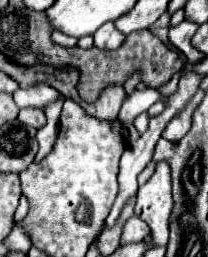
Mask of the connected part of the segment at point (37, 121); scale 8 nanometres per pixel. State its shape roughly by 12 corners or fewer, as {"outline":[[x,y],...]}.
{"outline":[[20,110],[18,121],[24,126],[42,128],[47,120],[42,110]]}

